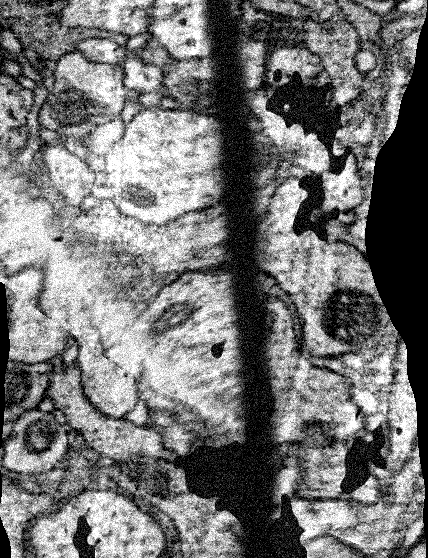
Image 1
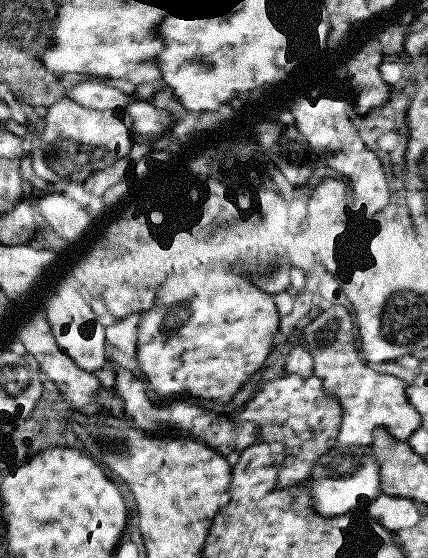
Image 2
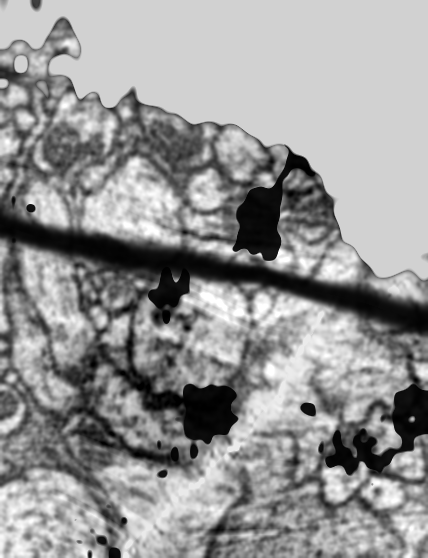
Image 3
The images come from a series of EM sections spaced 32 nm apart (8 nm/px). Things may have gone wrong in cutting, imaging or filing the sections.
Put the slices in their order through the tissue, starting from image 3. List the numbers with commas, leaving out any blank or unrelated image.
3, 2, 1

